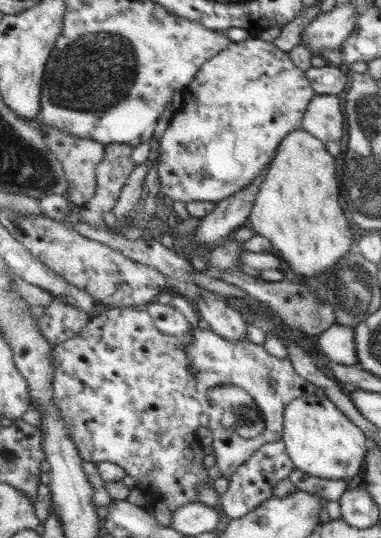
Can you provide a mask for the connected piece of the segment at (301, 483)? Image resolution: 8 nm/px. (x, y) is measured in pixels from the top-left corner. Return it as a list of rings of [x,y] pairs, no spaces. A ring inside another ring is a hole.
[[[294,468],[289,474],[288,479],[294,485],[295,489],[301,489],[306,493],[312,493],[314,496],[320,496],[326,501],[337,501],[346,490],[346,479],[325,480]]]

